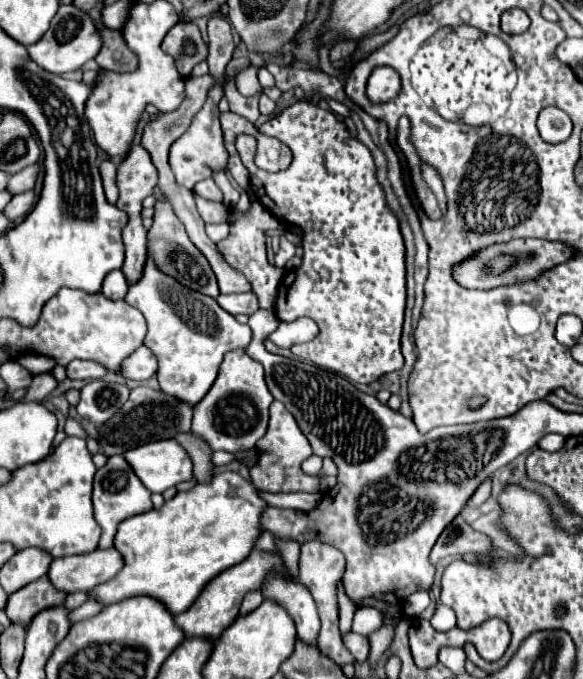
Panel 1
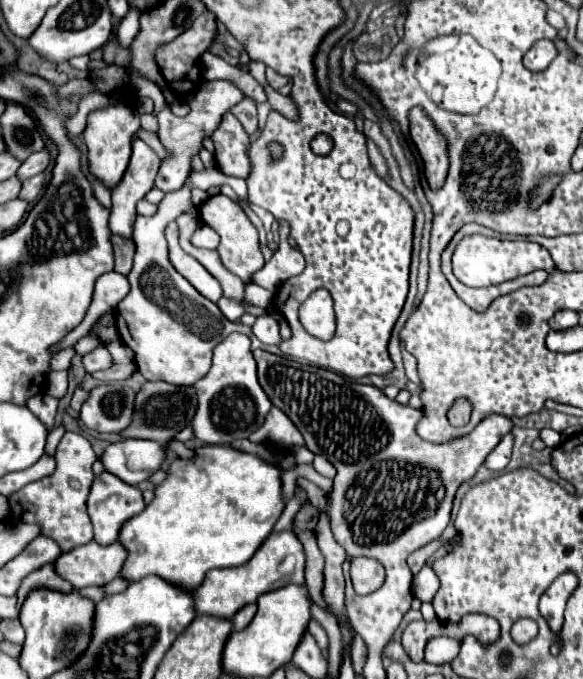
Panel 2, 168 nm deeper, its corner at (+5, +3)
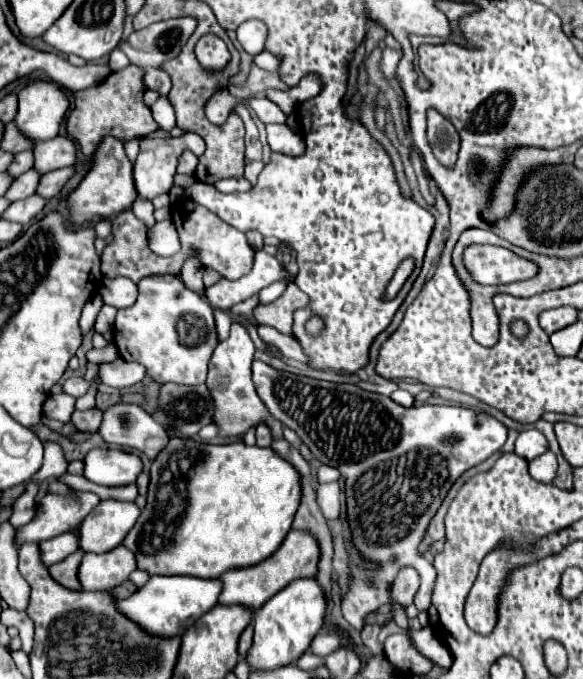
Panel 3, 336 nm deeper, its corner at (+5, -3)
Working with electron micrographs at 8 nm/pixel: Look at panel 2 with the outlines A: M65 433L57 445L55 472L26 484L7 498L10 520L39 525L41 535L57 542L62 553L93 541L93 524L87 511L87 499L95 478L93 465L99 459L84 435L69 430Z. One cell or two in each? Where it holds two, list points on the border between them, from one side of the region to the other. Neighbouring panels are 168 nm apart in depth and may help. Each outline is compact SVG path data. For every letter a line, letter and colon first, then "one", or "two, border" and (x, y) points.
A: one

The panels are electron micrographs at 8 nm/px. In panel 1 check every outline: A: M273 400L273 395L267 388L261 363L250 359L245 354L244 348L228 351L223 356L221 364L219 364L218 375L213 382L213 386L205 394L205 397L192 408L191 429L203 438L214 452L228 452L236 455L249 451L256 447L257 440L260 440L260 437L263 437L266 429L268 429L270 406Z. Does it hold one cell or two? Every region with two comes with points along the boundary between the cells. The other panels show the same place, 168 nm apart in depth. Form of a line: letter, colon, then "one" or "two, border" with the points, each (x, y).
A: one

